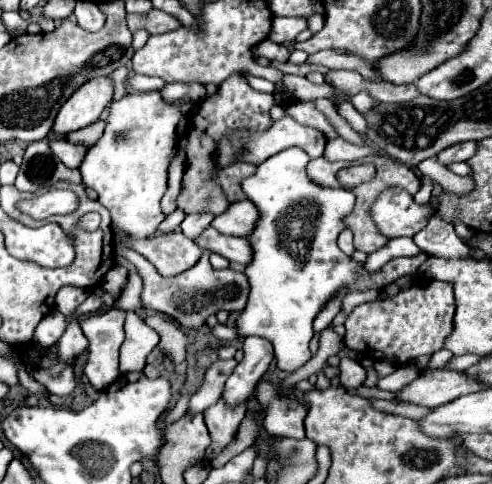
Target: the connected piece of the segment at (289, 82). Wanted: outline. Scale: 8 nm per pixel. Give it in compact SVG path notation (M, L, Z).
M286 74L282 80L296 98L300 100L316 100L316 98L326 98L332 92L330 84L312 84L310 80L306 80L304 76L296 76Z

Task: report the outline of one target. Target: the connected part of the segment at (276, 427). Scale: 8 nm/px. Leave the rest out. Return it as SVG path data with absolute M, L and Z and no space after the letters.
M258 384L256 398L260 404L266 406L266 414L262 420L262 430L272 438L298 438L302 440L304 434L304 418L306 408L290 398L280 396L280 392L270 384Z

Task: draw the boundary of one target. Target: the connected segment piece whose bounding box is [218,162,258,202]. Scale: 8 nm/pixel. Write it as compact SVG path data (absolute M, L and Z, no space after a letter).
M238 162L238 164L232 164L232 166L226 166L220 176L218 176L218 182L220 186L224 188L226 196L232 200L232 202L238 202L238 200L244 200L246 194L242 192L242 180L252 176L256 172L256 164L248 164L248 162Z

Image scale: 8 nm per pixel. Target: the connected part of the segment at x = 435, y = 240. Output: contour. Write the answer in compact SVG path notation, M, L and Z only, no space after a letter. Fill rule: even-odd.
M436 214L428 220L428 226L422 228L416 236L414 242L422 252L428 256L436 258L446 258L446 260L460 260L468 258L474 254L474 250L461 238L458 238L451 224L440 220Z

